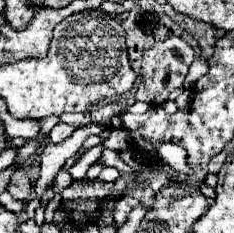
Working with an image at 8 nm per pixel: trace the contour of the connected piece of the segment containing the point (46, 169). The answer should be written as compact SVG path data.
M89 123L89 125L83 125L79 129L73 131L73 135L69 139L65 139L63 143L49 143L45 145L43 149L43 155L41 155L41 175L35 183L35 191L37 195L41 197L43 191L47 189L47 185L53 183L57 171L65 165L67 159L75 157L75 153L81 149L83 141L89 137L89 135L101 135L105 129L109 129L107 125L99 125L99 123Z

